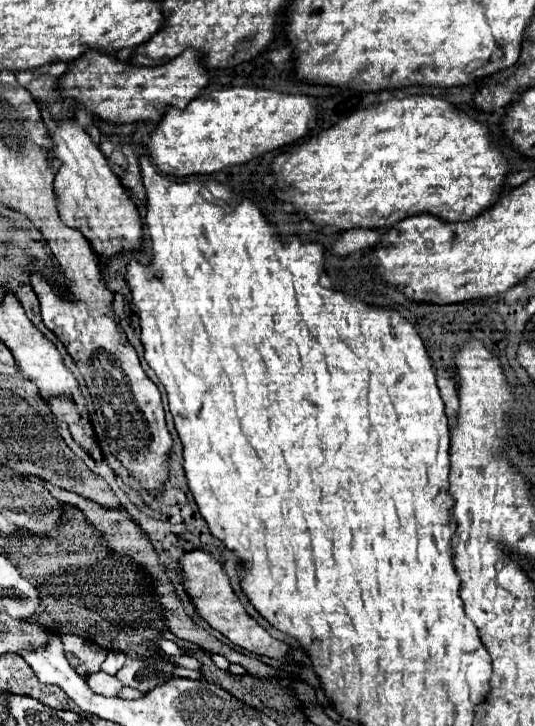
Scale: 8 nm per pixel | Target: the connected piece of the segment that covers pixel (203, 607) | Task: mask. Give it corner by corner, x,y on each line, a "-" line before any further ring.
189,551
179,559
179,571
181,571
181,581
185,593
191,597
191,603
195,605
197,617
207,621
215,631
223,633
231,643
243,647
245,651
253,655
267,655
267,657
283,657
287,653
287,645
279,639
273,639
257,621
253,621
241,601
237,601
229,579
223,571
223,565
217,563
209,553
205,551

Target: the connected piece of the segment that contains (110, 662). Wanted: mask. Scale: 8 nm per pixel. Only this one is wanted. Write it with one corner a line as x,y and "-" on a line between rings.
111,651
111,653
107,655
107,659
101,663
101,669
103,669
105,673
109,673
109,675
115,675
115,673
125,665
125,661
127,661
127,655
125,655
125,653
121,653
121,651

